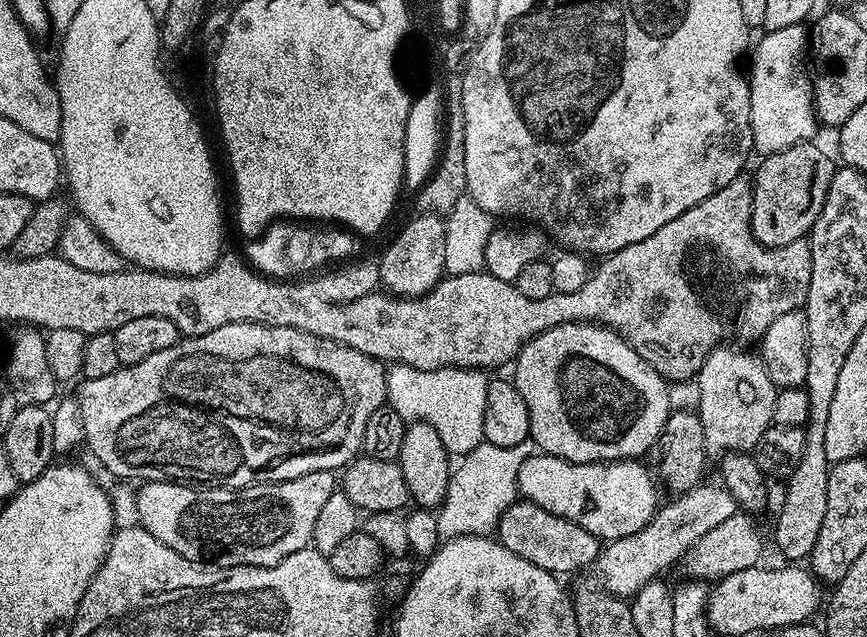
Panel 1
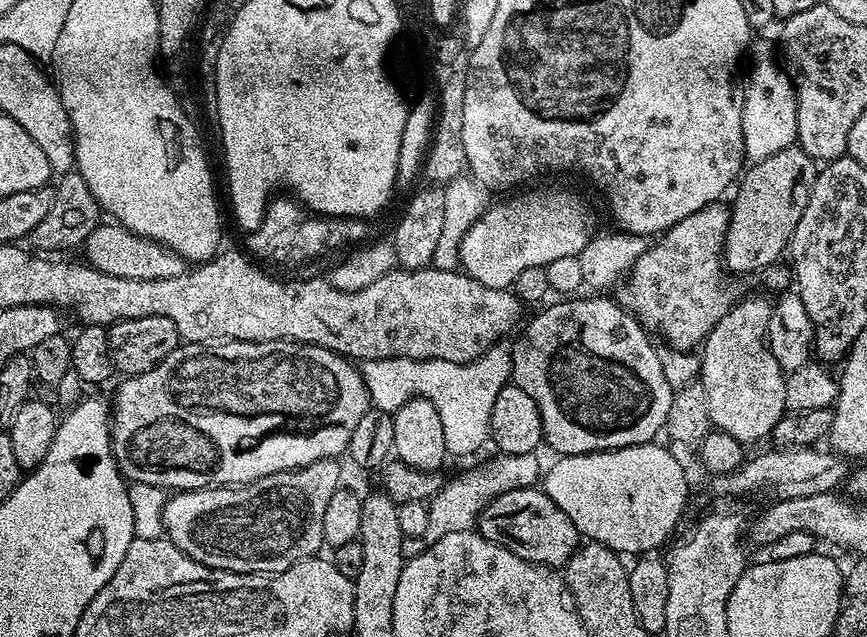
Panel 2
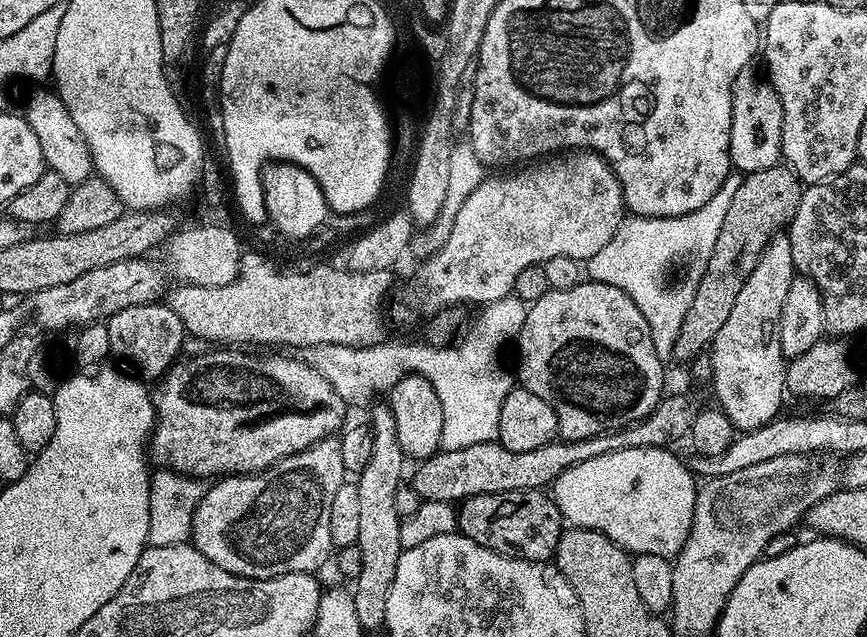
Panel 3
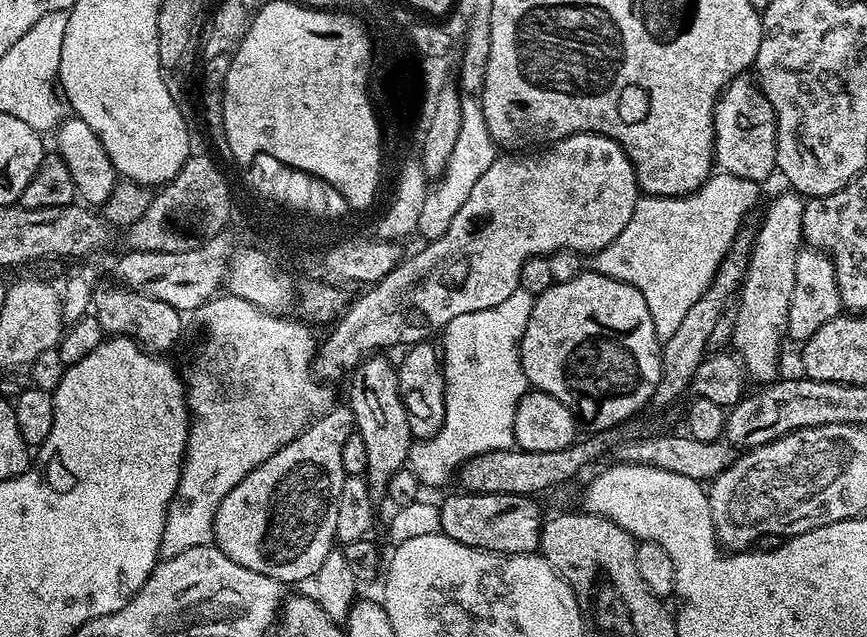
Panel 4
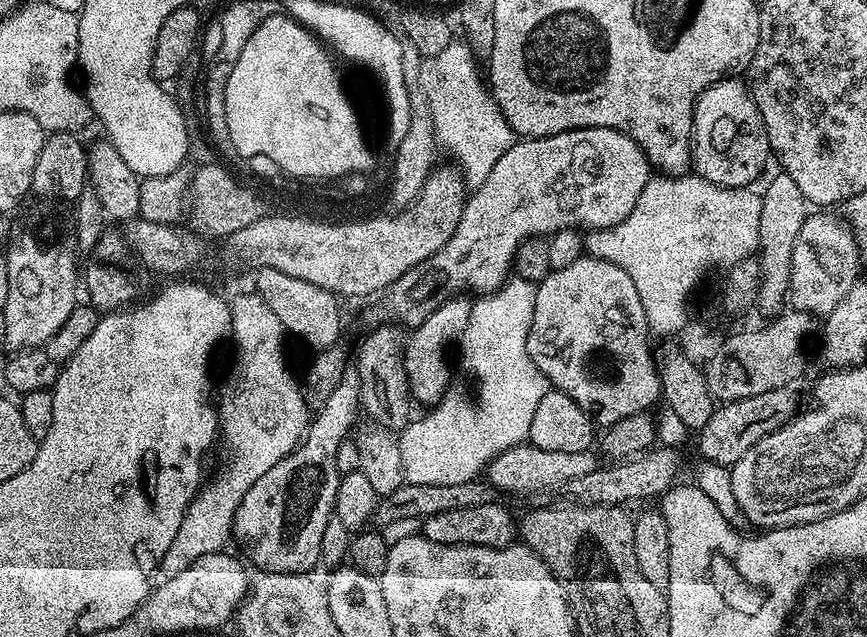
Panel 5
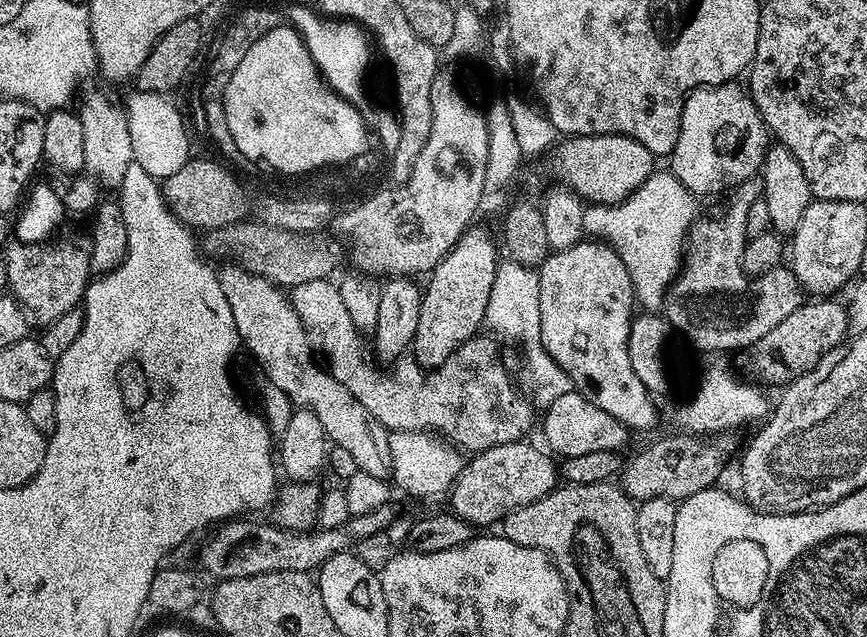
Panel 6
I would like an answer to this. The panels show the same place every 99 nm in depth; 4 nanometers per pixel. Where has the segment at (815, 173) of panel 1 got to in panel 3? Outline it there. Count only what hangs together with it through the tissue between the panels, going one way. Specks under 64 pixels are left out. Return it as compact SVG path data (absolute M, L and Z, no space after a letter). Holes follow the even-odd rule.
M783 163L747 173L741 179L734 199L730 201L730 210L726 210L722 230L718 230L718 242L714 242L714 250L706 257L708 265L700 281L694 284L690 310L686 310L686 318L682 318L678 342L670 346L674 359L691 362L695 356L705 355L726 318L730 318L734 301L742 286L746 286L746 278L750 278L754 266L758 266L758 258L762 258L766 246L775 236L781 235L794 218L801 191L800 179Z

